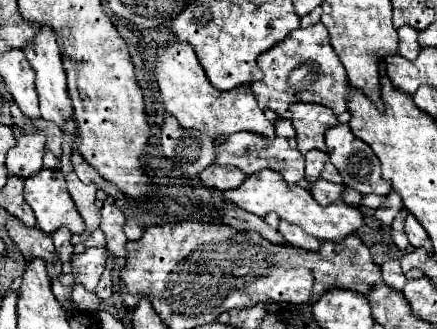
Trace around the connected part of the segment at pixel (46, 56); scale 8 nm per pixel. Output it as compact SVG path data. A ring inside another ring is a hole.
M42 27L36 41L32 45L24 47L24 53L26 53L32 69L36 71L36 91L38 91L38 97L40 97L42 119L56 123L58 127L64 127L64 123L68 123L74 117L74 107L72 107L72 99L70 99L68 87L66 87L66 73L64 73L64 67L62 67L56 35L48 27Z

